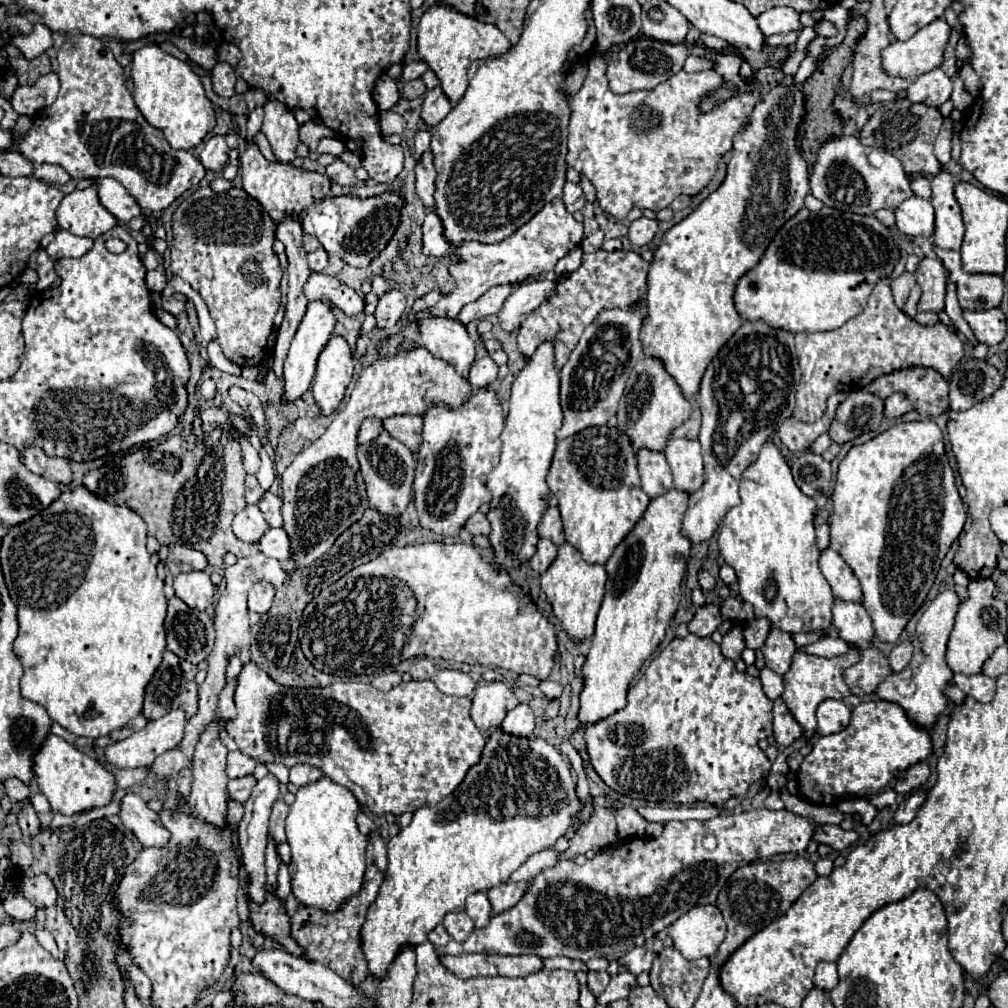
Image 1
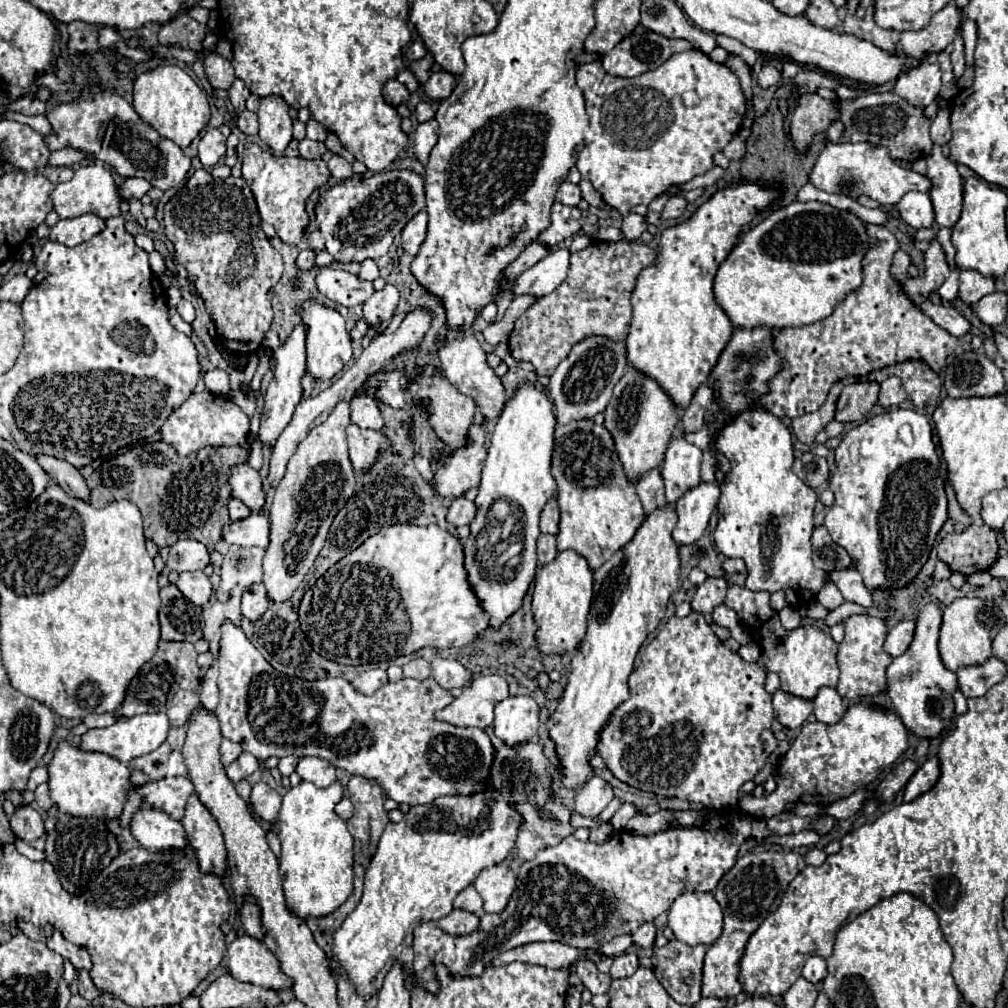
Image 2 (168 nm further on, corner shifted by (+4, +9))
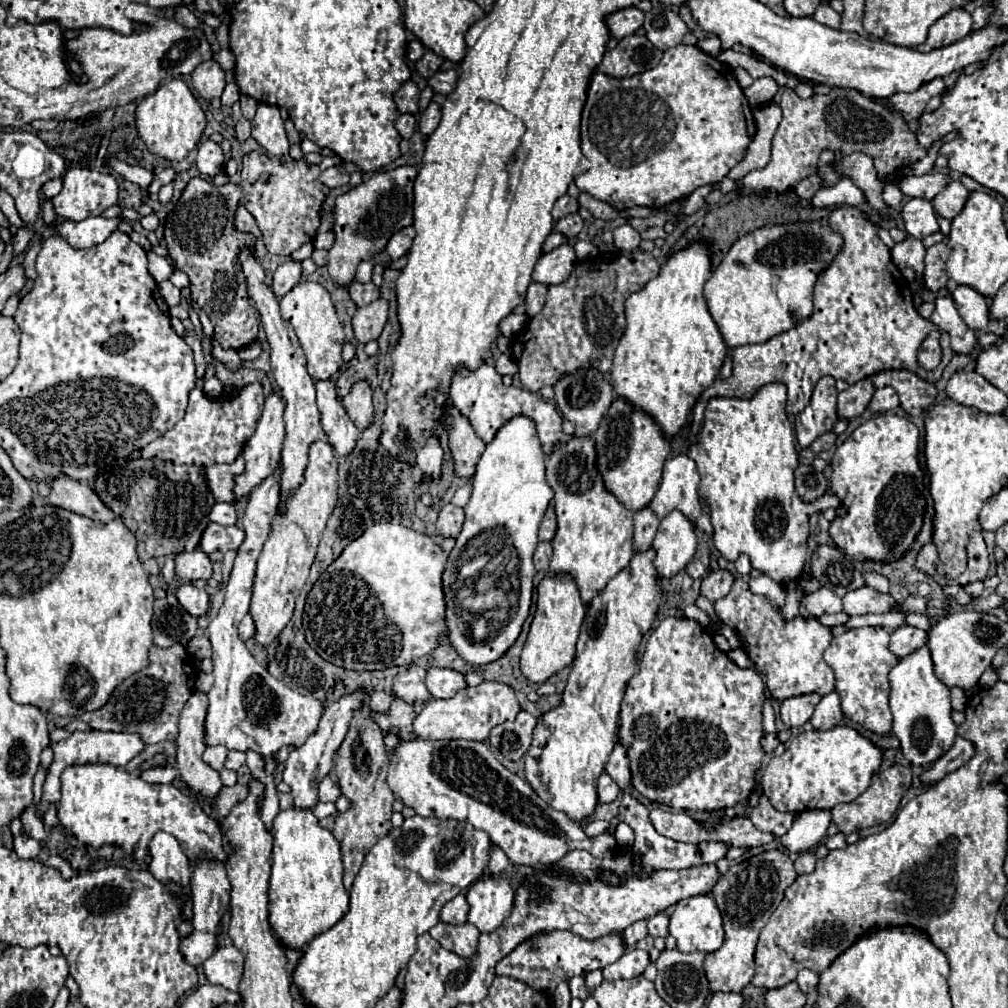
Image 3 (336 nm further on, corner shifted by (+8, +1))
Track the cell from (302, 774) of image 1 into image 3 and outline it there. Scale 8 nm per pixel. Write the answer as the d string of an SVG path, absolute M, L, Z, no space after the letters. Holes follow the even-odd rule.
M326 775L320 783L318 783L318 799L320 801L336 801L340 795L340 787Z

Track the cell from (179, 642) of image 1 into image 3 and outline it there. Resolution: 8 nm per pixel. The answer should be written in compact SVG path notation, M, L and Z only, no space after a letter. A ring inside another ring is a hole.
M168 593L164 599L154 601L154 645L172 647L176 643L188 645L188 641L198 631L198 619L182 609L174 593Z

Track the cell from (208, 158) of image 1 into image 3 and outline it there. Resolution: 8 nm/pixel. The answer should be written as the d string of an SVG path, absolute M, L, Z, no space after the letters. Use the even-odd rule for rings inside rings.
M206 139L204 143L200 143L196 167L202 175L208 175L208 177L222 173L224 171L224 153L222 153L220 145L214 143L212 139Z

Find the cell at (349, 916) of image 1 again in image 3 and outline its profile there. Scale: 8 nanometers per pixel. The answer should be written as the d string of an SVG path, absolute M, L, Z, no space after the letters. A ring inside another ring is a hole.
M368 705L366 709L360 709L358 713L354 713L354 721L350 721L348 735L338 749L338 763L336 763L336 773L338 773L342 795L350 799L350 809L336 817L336 823L332 829L334 837L342 845L346 889L352 887L354 877L358 869L362 867L368 851L392 829L390 817L392 817L394 797L386 785L384 739L382 739L382 733L378 733L378 729L370 729L370 721L366 721L366 713L370 713Z

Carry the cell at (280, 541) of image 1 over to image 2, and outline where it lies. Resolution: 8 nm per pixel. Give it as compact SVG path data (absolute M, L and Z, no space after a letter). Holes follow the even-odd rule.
M250 515L242 521L230 521L226 529L222 529L222 539L226 543L236 543L242 547L268 547L270 535L270 519L264 515Z

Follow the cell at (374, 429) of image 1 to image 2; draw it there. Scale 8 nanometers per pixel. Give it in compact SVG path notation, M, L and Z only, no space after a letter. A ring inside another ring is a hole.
M354 395L350 399L350 419L362 429L378 431L382 427L382 415L372 395Z

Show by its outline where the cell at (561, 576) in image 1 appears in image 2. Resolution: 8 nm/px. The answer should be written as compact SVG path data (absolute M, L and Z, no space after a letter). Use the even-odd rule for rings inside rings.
M562 551L558 557L544 565L534 579L534 599L532 599L532 611L534 611L534 625L536 625L536 647L542 655L564 655L568 651L574 651L578 643L582 641L586 633L586 615L590 611L592 603L592 569L588 567L586 559L580 557L576 551Z

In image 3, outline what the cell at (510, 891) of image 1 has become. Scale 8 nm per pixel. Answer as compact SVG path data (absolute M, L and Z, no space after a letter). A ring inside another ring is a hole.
M492 875L488 879L478 879L468 889L466 899L470 905L468 923L476 925L484 933L498 929L510 915L514 891L504 877Z

